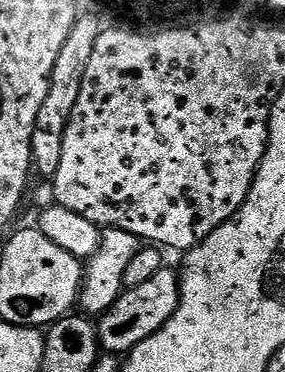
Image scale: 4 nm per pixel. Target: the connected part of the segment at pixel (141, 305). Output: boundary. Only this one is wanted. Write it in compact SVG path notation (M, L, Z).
M164 267L157 271L149 283L141 283L141 287L124 289L119 297L109 307L109 311L102 314L97 321L99 347L104 354L120 353L126 355L137 343L149 339L157 331L169 323L169 319L179 306L179 273Z

